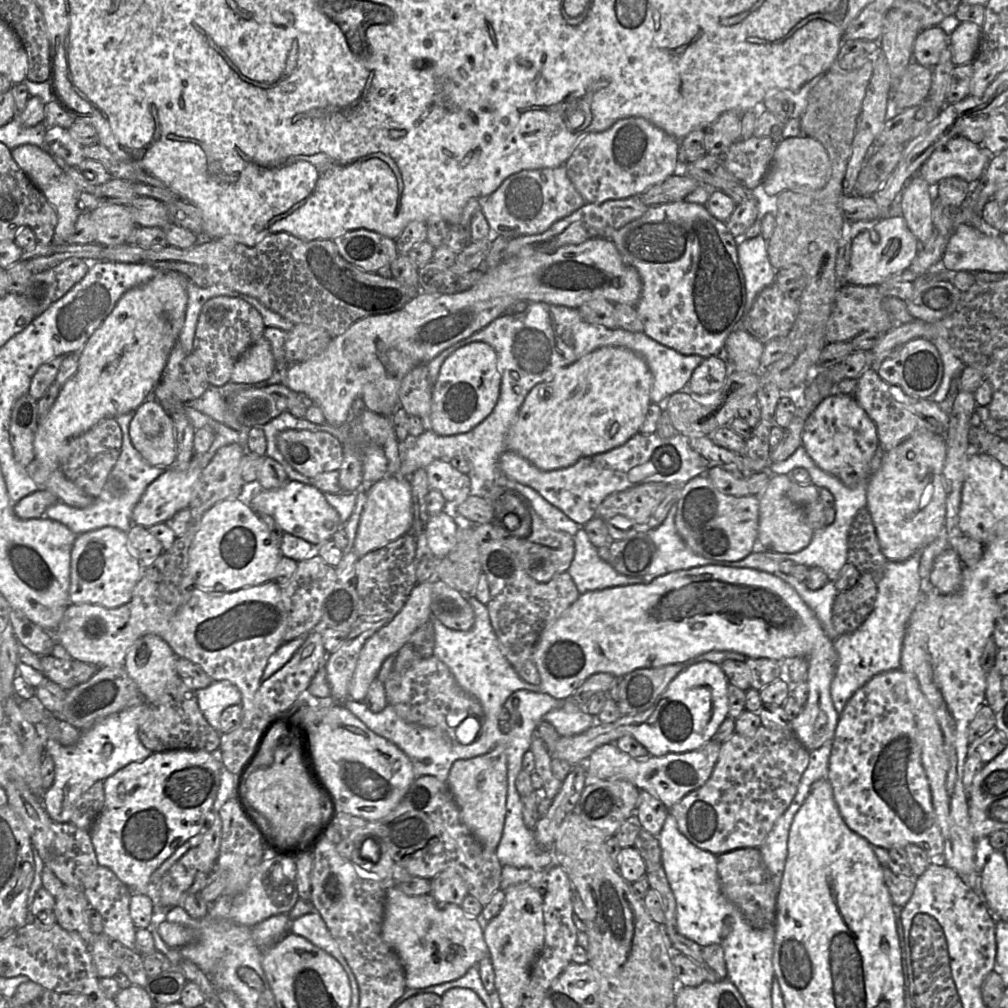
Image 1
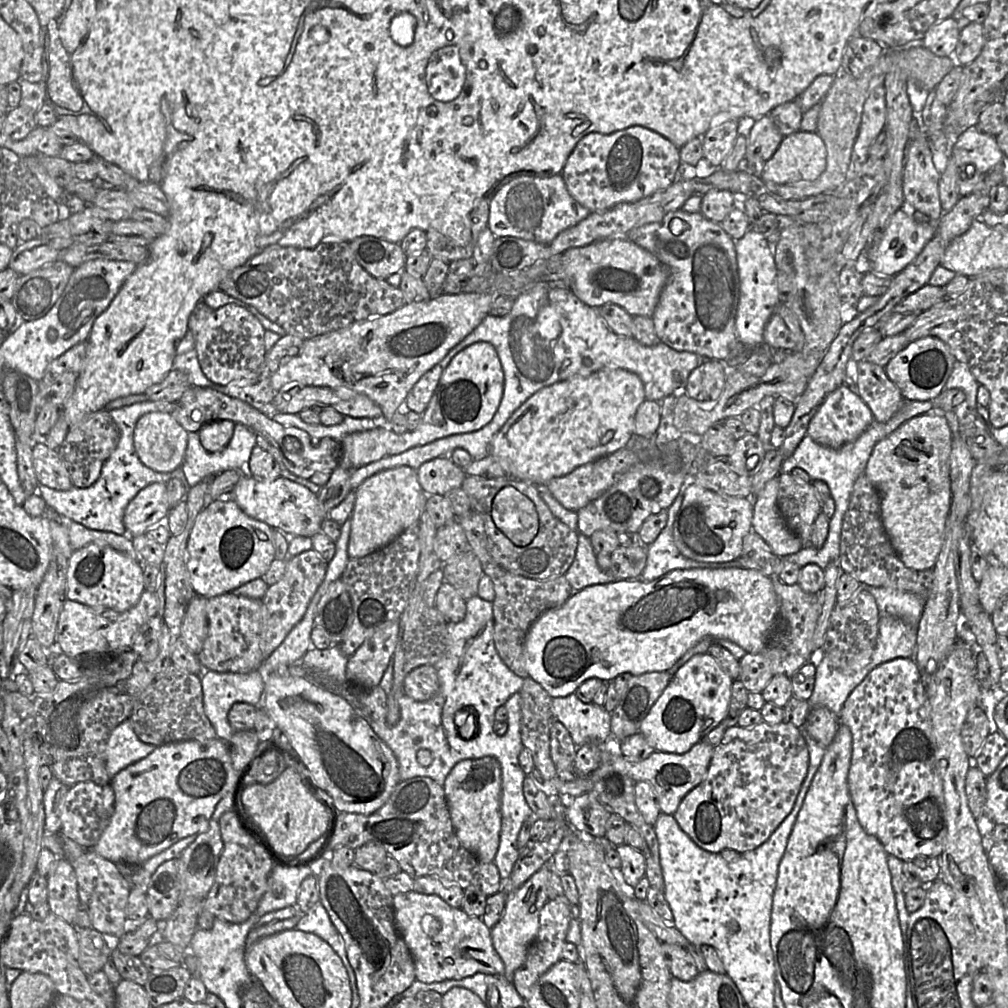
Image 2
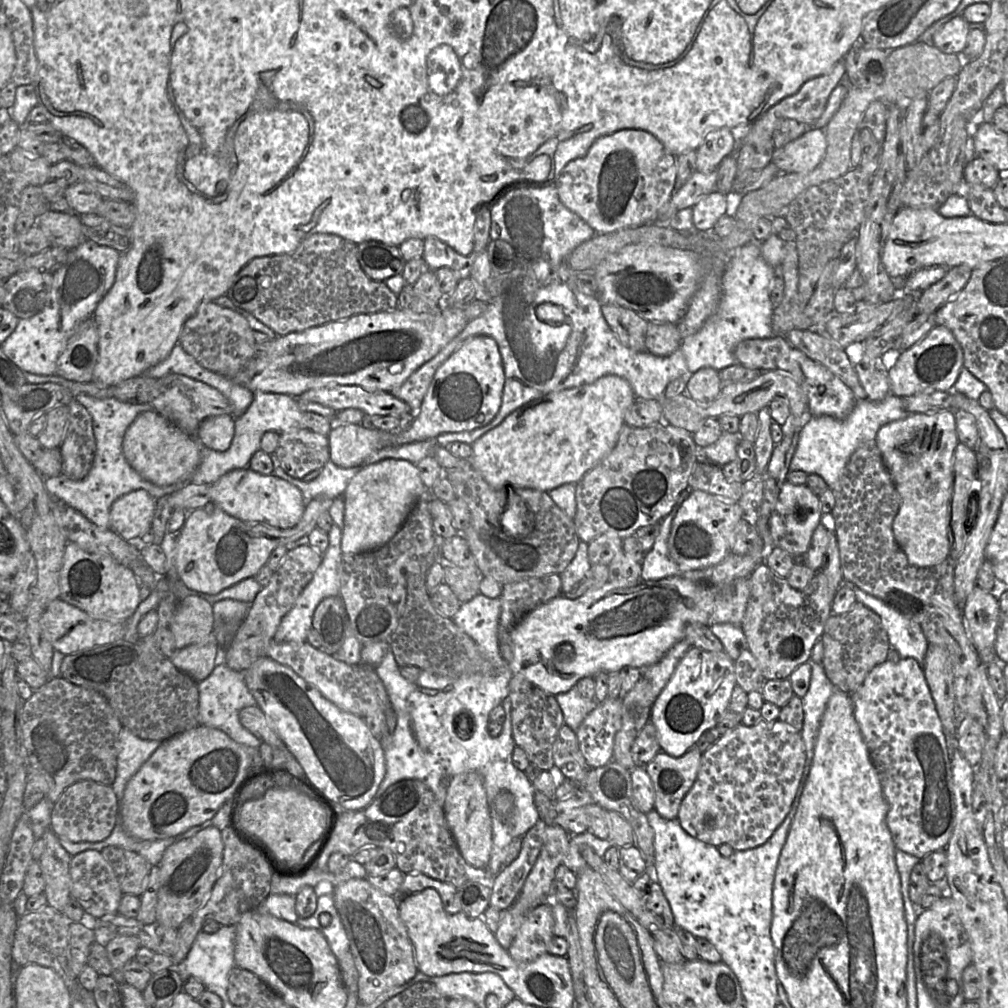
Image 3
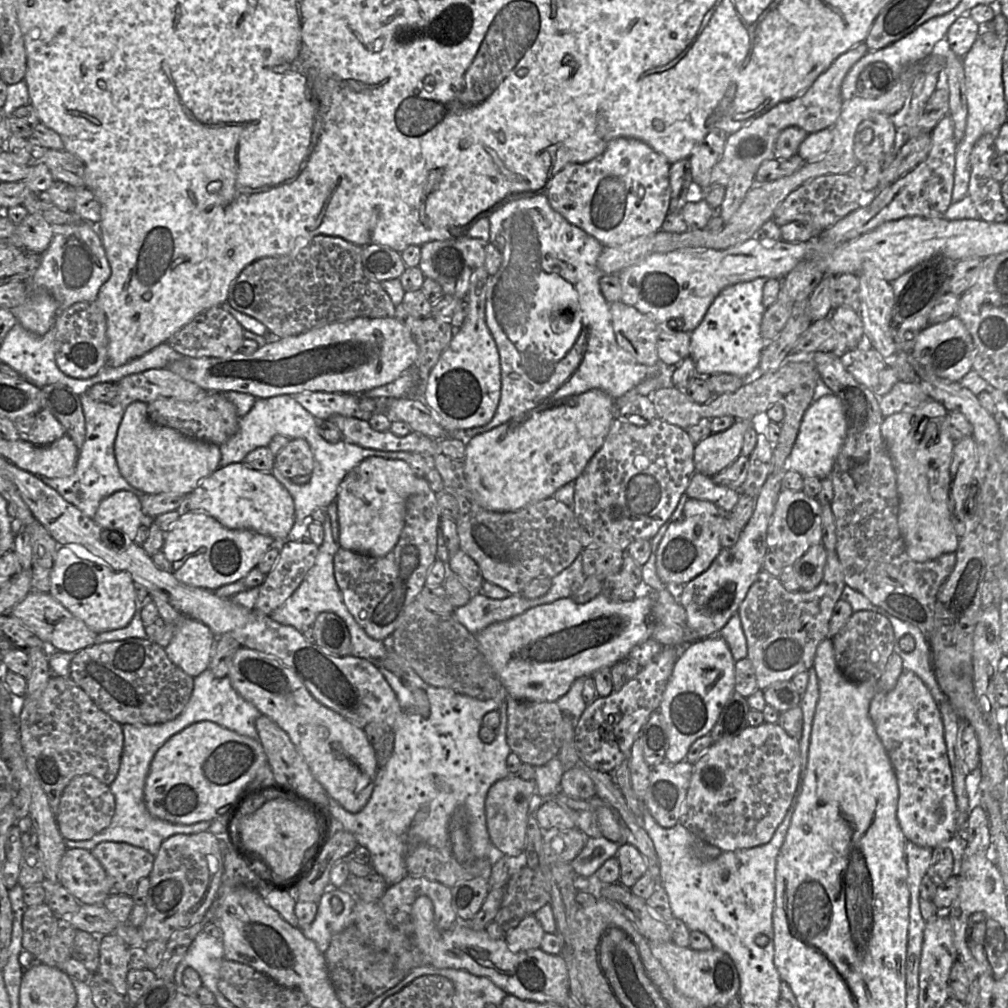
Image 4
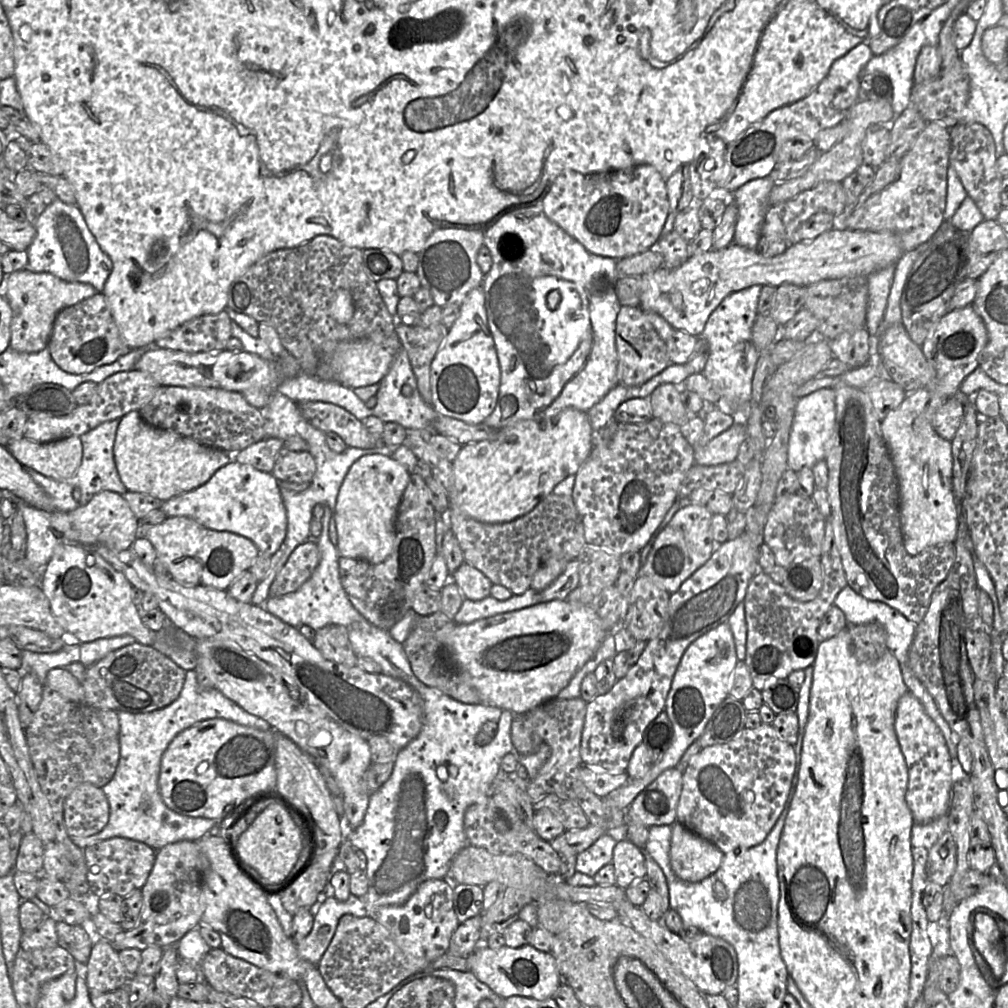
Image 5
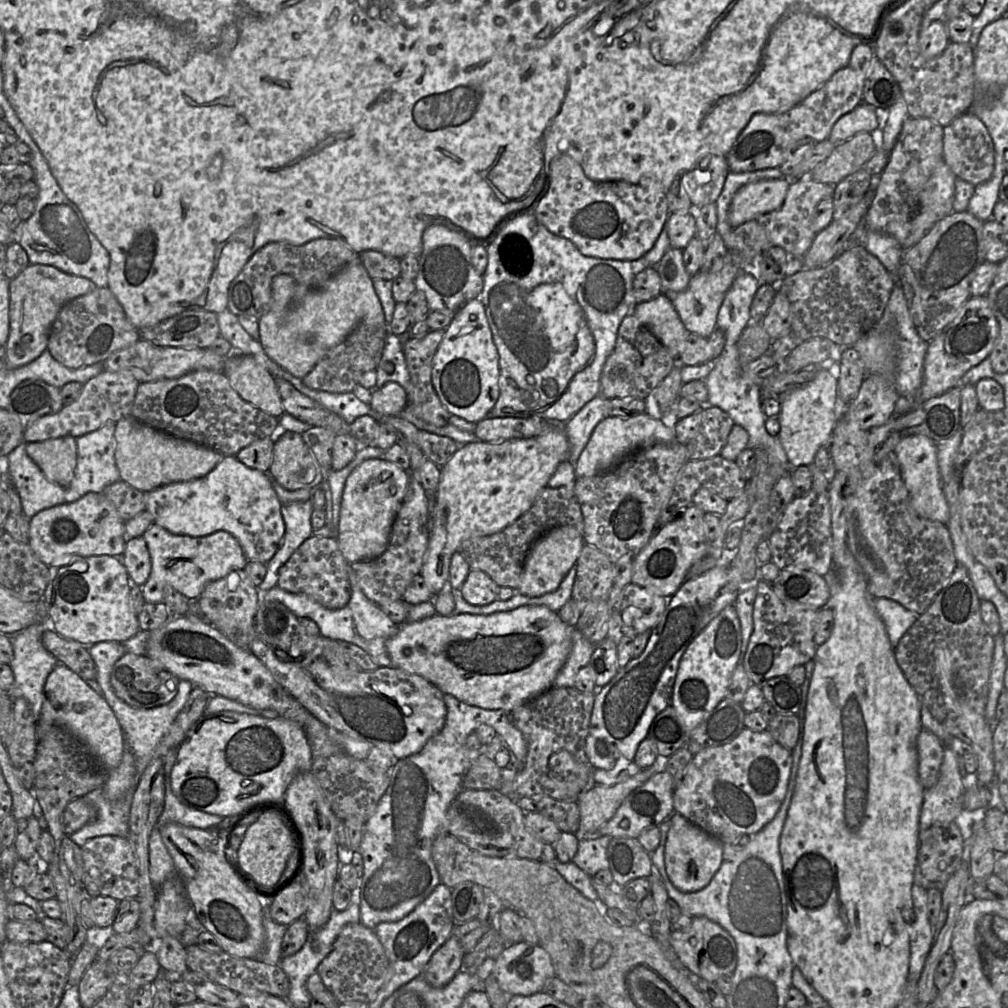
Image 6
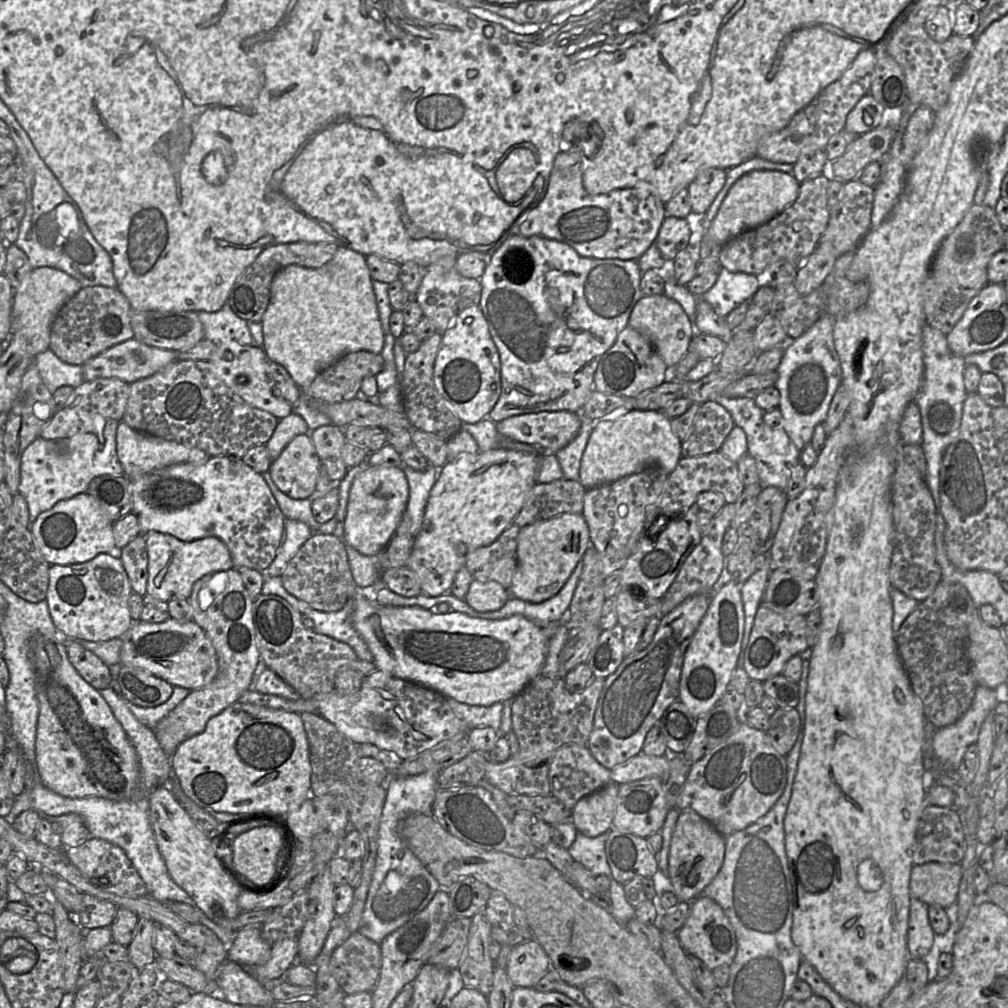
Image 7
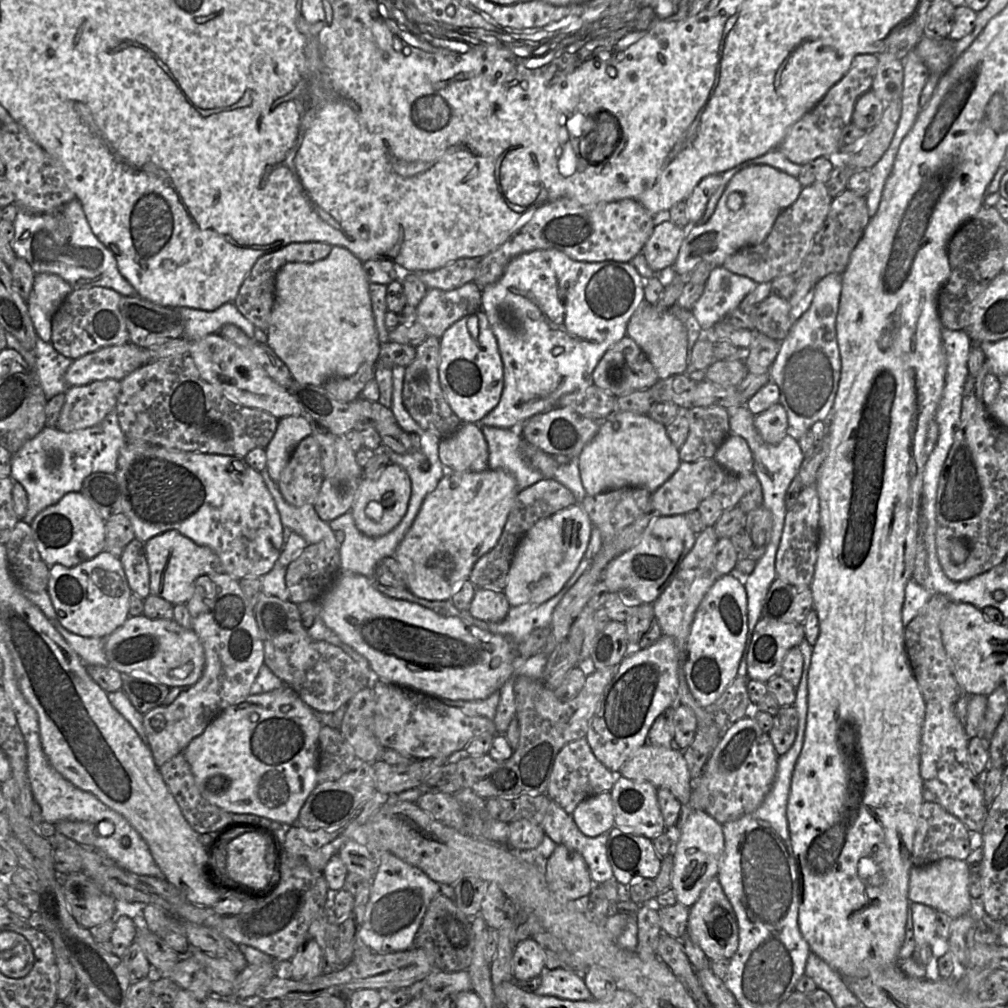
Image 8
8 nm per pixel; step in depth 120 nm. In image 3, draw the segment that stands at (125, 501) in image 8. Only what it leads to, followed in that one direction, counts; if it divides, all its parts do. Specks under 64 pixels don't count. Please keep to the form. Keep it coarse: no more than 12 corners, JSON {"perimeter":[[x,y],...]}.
{"perimeter":[[249,467],[211,484],[212,505],[245,522],[295,526],[301,491]]}

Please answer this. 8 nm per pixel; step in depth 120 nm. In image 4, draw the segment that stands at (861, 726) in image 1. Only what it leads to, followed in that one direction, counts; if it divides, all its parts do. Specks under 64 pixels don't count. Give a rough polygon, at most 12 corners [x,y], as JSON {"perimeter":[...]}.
{"perimeter":[[913,672],[869,715],[899,788],[905,838],[957,834],[938,703]]}

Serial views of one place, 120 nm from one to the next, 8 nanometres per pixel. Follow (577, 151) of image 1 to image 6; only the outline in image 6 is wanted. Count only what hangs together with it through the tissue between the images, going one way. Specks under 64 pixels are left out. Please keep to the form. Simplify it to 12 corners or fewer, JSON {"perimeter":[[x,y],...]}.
{"perimeter":[[561,154],[533,213],[585,256],[639,262],[661,183],[591,180]]}

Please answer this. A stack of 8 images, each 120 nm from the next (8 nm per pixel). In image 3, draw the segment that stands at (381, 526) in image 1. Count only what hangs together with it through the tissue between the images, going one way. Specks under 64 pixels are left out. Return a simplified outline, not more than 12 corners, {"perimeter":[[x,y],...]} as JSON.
{"perimeter":[[387,458],[343,493],[342,553],[384,546],[427,490]]}

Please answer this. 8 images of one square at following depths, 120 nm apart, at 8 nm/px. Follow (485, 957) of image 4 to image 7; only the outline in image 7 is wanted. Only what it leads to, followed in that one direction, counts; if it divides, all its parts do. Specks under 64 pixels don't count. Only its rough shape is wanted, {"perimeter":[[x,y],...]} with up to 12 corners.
{"perimeter":[[541,944],[514,946],[506,972],[514,987],[532,988],[550,970]]}

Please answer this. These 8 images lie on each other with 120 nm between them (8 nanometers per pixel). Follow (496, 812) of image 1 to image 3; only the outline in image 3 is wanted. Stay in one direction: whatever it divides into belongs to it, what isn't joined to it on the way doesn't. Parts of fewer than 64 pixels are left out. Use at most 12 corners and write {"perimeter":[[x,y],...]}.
{"perimeter":[[452,779],[444,812],[465,861],[487,868],[492,820],[483,779]]}

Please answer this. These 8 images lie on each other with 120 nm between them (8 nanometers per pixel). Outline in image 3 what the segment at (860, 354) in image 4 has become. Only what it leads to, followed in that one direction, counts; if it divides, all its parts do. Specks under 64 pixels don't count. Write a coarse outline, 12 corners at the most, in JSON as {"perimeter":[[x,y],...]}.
{"perimeter":[[864,353],[854,369],[867,399],[890,394],[889,370]]}

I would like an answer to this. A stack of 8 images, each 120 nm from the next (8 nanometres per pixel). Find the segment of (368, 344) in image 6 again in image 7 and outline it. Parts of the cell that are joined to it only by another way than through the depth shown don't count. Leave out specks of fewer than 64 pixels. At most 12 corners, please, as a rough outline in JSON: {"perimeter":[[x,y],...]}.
{"perimeter":[[351,352],[301,390],[327,403],[350,401],[383,368],[381,353]]}

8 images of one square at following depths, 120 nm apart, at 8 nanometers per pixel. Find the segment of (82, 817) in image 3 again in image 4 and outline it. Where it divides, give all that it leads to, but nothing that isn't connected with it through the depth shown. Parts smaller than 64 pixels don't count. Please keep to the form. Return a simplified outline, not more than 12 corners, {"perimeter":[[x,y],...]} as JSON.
{"perimeter":[[72,779],[56,815],[64,840],[89,840],[115,813],[108,785]]}

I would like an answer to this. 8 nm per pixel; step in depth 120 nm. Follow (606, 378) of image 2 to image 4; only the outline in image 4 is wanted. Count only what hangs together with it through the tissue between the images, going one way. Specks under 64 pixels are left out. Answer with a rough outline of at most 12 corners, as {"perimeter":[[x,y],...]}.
{"perimeter":[[599,389],[544,403],[466,442],[486,510],[575,481],[616,416]]}

